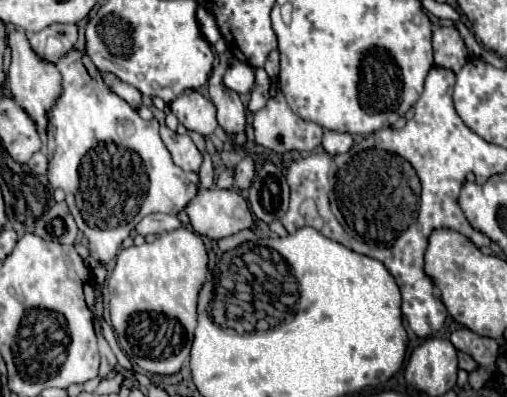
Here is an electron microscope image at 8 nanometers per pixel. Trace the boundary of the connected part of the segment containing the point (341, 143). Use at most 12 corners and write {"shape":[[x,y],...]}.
{"shape":[[325,132],[323,148],[331,156],[353,146],[351,134]]}

